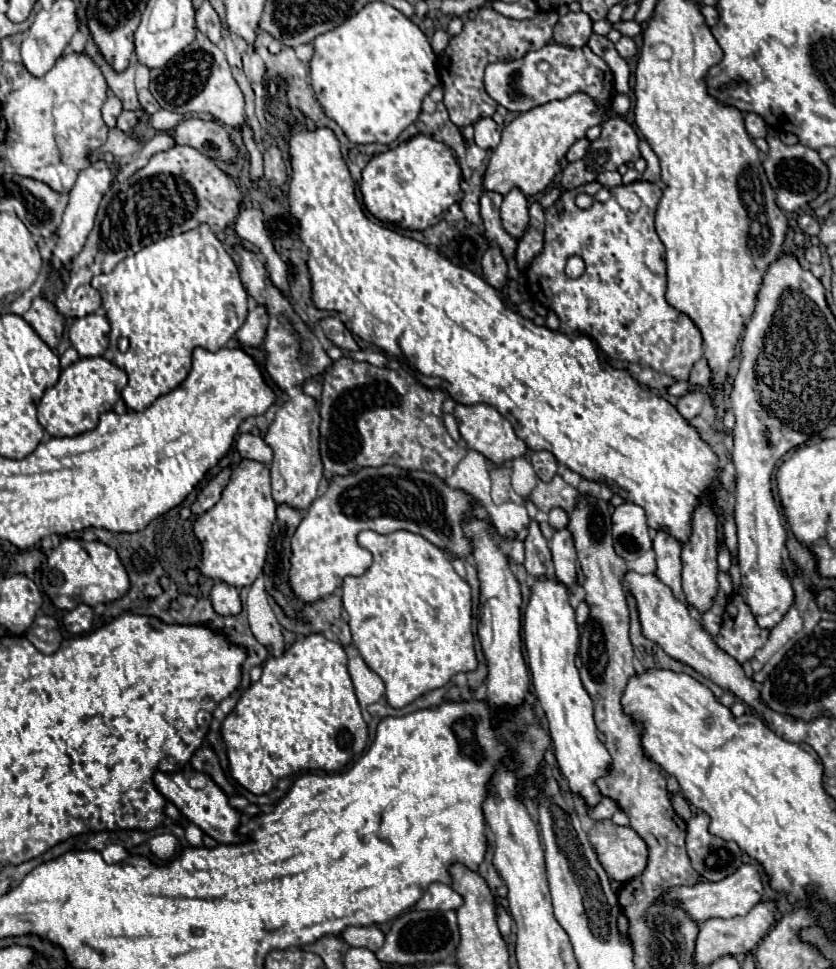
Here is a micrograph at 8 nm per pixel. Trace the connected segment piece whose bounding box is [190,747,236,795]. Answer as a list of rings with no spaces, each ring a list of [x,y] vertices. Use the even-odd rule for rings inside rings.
[[[210,747],[198,749],[198,751],[194,753],[194,757],[192,757],[190,763],[192,763],[192,767],[194,767],[196,771],[206,773],[208,777],[212,777],[212,781],[214,781],[220,789],[224,789],[226,795],[236,795],[234,785],[226,779],[224,771],[222,771],[222,767],[220,767],[220,763],[218,763],[218,757],[216,757],[216,753],[214,753]]]

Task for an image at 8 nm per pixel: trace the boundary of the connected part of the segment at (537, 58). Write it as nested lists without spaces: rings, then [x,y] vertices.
[[[548,43],[538,51],[526,53],[522,59],[508,63],[492,63],[486,67],[484,85],[488,95],[504,105],[508,111],[530,111],[548,101],[566,99],[574,91],[588,93],[598,105],[610,105],[614,97],[614,75],[608,65],[592,53],[590,47],[566,47],[558,43]]]

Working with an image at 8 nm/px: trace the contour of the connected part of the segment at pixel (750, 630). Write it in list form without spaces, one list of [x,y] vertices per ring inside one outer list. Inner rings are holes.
[[[734,595],[724,611],[724,621],[716,637],[716,645],[732,655],[738,663],[744,663],[750,661],[754,651],[766,643],[768,635],[770,631],[758,627],[742,595]]]

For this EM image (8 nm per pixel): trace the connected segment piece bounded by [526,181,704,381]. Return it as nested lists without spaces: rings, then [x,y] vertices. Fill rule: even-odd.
[[[598,181],[580,187],[580,191],[566,191],[554,207],[546,207],[546,231],[544,249],[532,259],[526,269],[526,289],[532,301],[542,303],[554,311],[560,319],[560,331],[566,335],[584,333],[590,335],[604,355],[610,359],[640,363],[642,367],[652,367],[654,371],[666,373],[678,381],[686,381],[692,365],[702,357],[702,335],[694,321],[670,307],[666,301],[666,261],[664,245],[654,231],[654,213],[662,197],[662,189],[648,181],[636,181],[630,185],[618,185],[610,189],[610,197],[600,203],[596,201],[592,209],[582,211],[574,205],[574,197],[582,191],[596,195],[602,189]],[[570,255],[580,255],[586,263],[584,275],[570,279],[564,273],[566,259]]]

